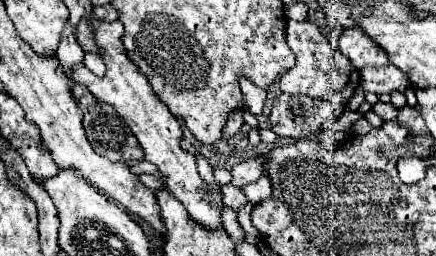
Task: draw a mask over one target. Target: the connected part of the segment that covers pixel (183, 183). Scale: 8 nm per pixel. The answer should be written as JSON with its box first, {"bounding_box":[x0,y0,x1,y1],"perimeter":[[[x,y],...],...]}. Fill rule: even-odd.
{"bounding_box":[73,18,223,230],"perimeter":[[[89,18],[89,24],[91,24],[93,40],[107,66],[107,74],[103,78],[97,78],[93,72],[89,72],[87,68],[83,68],[79,64],[73,70],[73,80],[77,84],[87,86],[89,92],[95,98],[99,98],[101,102],[115,106],[115,110],[125,118],[127,126],[139,140],[139,144],[145,152],[145,160],[149,160],[151,164],[155,164],[159,168],[167,190],[187,208],[193,222],[197,222],[199,226],[203,226],[207,230],[223,228],[223,220],[221,220],[223,194],[221,194],[221,190],[203,182],[203,178],[199,176],[199,170],[197,170],[197,156],[181,146],[183,132],[181,132],[179,120],[167,110],[167,106],[159,104],[159,96],[155,94],[155,90],[151,90],[151,84],[147,82],[147,78],[143,74],[139,74],[139,68],[135,66],[135,62],[131,62],[127,58],[127,52],[123,50],[123,40],[121,40],[121,36],[123,36],[122,22],[119,22],[119,19],[114,22],[105,22],[105,20]]]}

